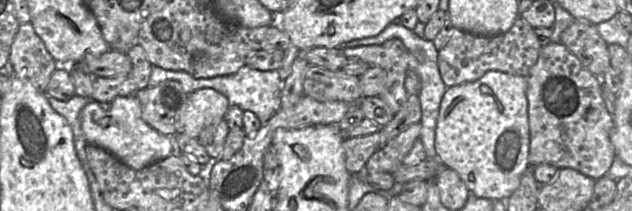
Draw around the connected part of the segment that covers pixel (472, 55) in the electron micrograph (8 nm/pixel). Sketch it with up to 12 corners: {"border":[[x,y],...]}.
{"border":[[519,16],[506,33],[453,27],[438,52],[447,88],[491,70],[525,77],[540,50]]}

